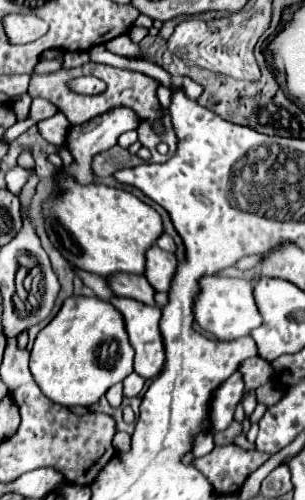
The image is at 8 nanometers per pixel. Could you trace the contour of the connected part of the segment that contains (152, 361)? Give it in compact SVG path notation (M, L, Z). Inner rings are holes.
M109 300L123 316L131 346L135 348L135 372L143 378L155 378L163 368L163 342L159 334L161 308L139 304L139 300Z

